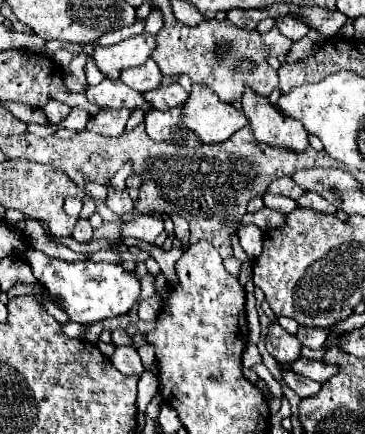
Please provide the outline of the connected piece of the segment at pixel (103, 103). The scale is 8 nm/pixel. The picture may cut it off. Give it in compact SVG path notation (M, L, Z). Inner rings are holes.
M105 79L103 83L99 83L95 87L87 87L87 99L93 105L103 107L103 109L121 109L121 107L133 109L133 107L137 107L143 113L153 111L151 103L147 103L143 99L143 93L129 89L127 85L123 85L117 79Z

